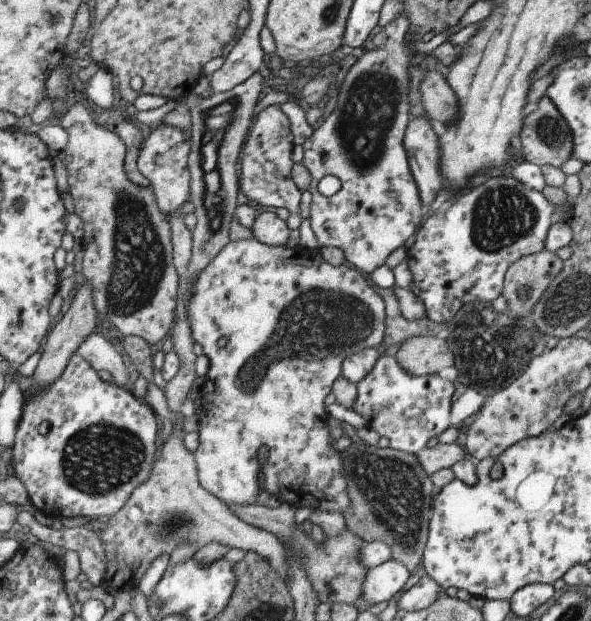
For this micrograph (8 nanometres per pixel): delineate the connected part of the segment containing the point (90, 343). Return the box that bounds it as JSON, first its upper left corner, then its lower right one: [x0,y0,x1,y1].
[76,334,132,394]

